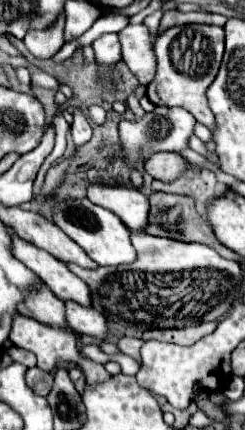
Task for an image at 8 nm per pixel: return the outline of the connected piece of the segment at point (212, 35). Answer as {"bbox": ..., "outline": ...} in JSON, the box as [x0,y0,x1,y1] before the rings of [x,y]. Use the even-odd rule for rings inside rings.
{"bbox":[148,24,224,130],"outline":[[[186,24],[162,32],[156,40],[158,72],[148,84],[148,98],[156,106],[182,106],[200,124],[214,130],[216,118],[208,106],[206,90],[214,82],[224,52],[222,28],[212,24]]]}

